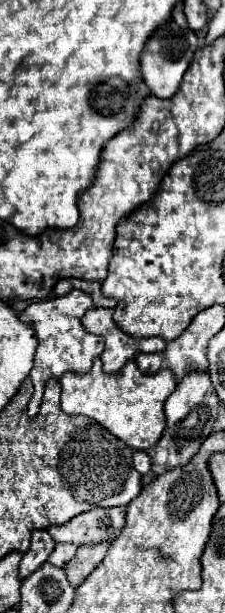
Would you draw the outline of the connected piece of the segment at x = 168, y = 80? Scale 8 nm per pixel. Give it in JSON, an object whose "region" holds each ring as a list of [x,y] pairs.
{"region":[[[169,21],[165,25],[157,27],[155,33],[145,43],[145,47],[141,51],[141,57],[139,57],[139,71],[141,71],[141,77],[143,77],[149,93],[159,97],[159,99],[173,97],[175,91],[181,85],[183,73],[187,71],[187,67],[191,63],[191,57],[193,57],[197,47],[199,47],[197,35],[189,29],[181,29],[175,21]]]}

